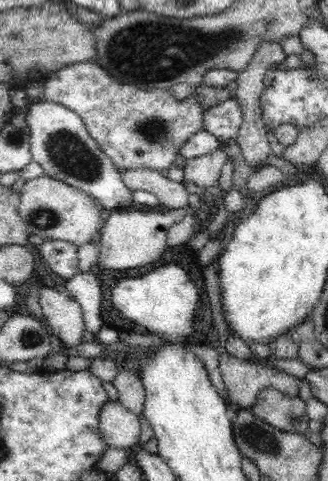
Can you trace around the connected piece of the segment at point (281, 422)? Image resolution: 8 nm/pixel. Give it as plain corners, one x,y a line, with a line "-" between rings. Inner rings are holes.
265,388
249,410
269,426
287,434
306,434
309,431
310,419
300,397
289,398
274,388

